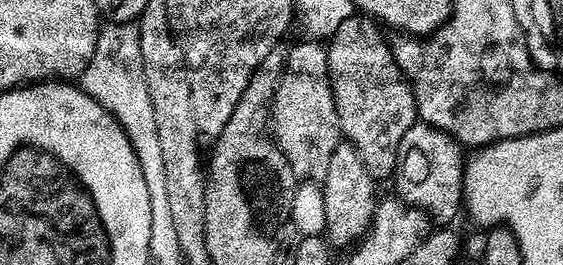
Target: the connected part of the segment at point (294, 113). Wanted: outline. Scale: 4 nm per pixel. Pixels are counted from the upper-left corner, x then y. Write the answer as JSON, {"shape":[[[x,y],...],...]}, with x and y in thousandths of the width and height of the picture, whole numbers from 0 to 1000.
{"shape":[[[542,155],[512,181],[506,272],[492,309],[481,377],[481,509],[510,592],[529,679],[575,679],[588,577],[609,513],[584,313],[584,196],[568,158]]]}

